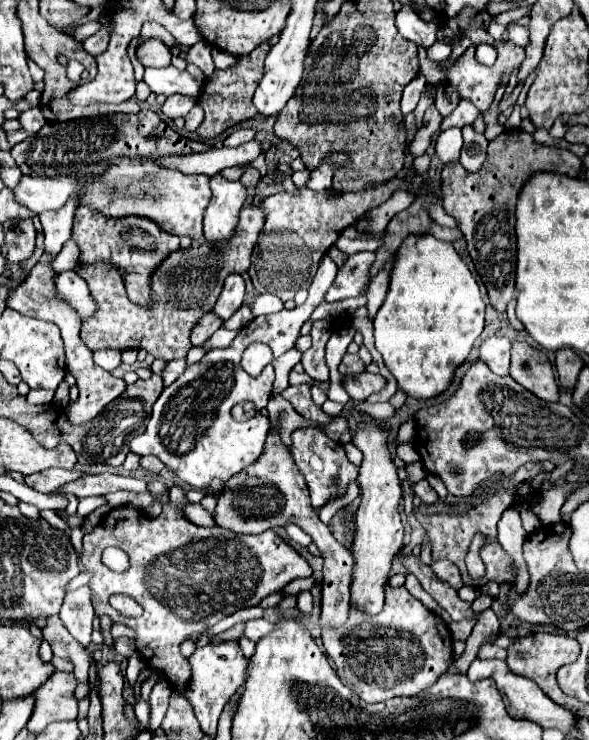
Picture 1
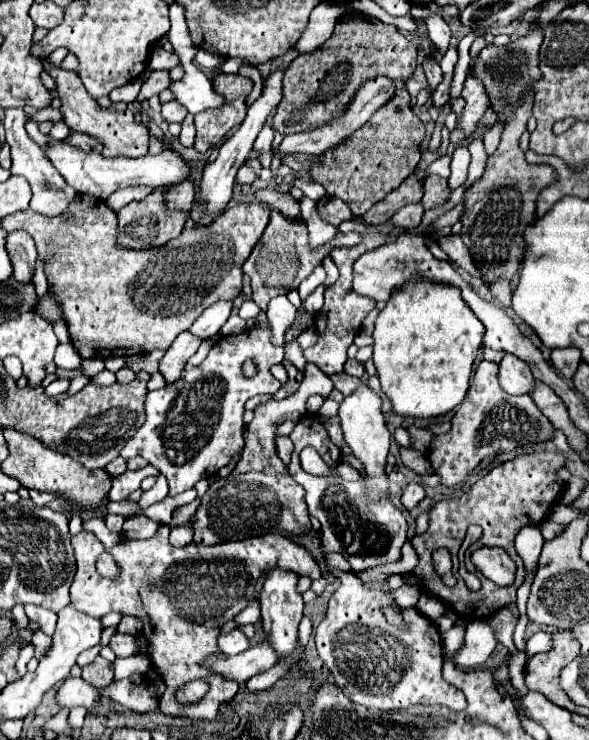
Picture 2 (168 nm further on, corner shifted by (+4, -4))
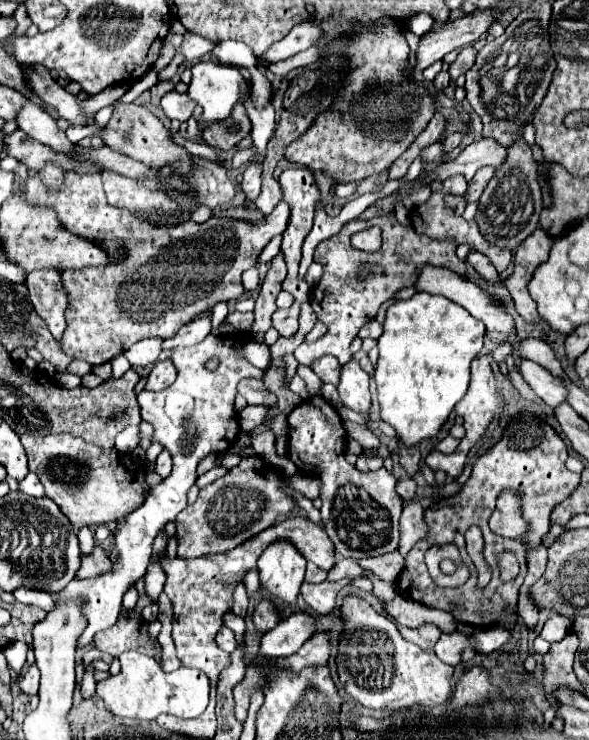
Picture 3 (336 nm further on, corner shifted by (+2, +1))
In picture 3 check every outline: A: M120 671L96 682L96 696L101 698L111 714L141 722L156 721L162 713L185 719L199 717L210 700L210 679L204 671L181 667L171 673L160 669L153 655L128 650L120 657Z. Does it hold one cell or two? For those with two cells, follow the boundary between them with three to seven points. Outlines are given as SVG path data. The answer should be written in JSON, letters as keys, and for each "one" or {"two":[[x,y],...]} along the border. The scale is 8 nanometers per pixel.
{"A":"one"}

